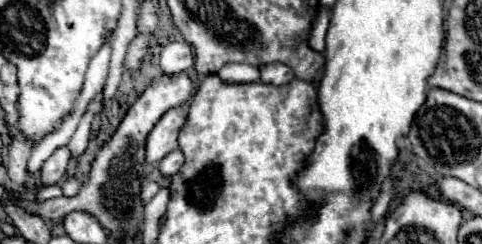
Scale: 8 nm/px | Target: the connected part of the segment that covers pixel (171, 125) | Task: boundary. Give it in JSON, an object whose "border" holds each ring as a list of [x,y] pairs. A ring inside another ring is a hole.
{"border":[[[175,107],[163,115],[163,119],[155,125],[151,135],[147,137],[147,163],[161,161],[167,153],[179,147],[177,139],[181,129],[187,123],[187,115],[183,109]]]}

